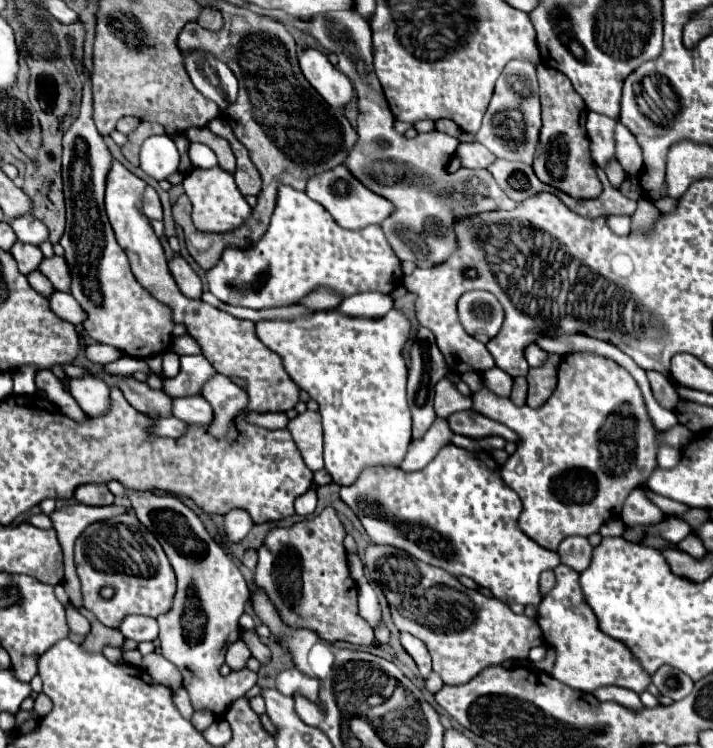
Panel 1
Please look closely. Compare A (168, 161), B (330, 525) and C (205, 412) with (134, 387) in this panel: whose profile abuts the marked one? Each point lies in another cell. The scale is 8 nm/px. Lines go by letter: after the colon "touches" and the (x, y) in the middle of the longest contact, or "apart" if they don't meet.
A: apart
B: apart
C: touches (171, 406)

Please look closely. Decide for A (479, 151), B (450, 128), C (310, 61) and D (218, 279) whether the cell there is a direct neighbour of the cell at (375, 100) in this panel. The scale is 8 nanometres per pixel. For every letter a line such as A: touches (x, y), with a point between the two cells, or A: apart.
A: touches (473, 168)
B: touches (448, 134)
C: touches (350, 81)
D: touches (389, 244)

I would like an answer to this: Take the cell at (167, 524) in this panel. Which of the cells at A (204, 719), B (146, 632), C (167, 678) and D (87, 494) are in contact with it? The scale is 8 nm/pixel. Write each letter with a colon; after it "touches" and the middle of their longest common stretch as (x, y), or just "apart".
A: touches (208, 710)
B: touches (158, 629)
C: touches (174, 666)
D: touches (109, 491)

